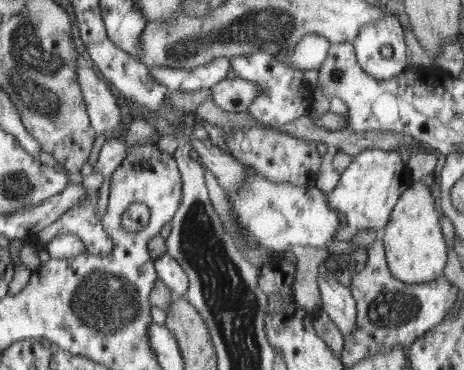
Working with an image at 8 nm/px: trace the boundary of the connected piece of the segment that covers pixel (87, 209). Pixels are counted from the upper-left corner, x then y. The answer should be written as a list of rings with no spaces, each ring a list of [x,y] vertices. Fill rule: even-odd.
[[[88,191],[85,203],[75,205],[60,217],[59,221],[37,232],[36,243],[41,243],[42,248],[51,239],[59,235],[71,234],[79,236],[87,244],[87,252],[91,254],[108,254],[114,246],[114,239],[104,230],[101,220],[97,219],[96,207],[100,191]]]

